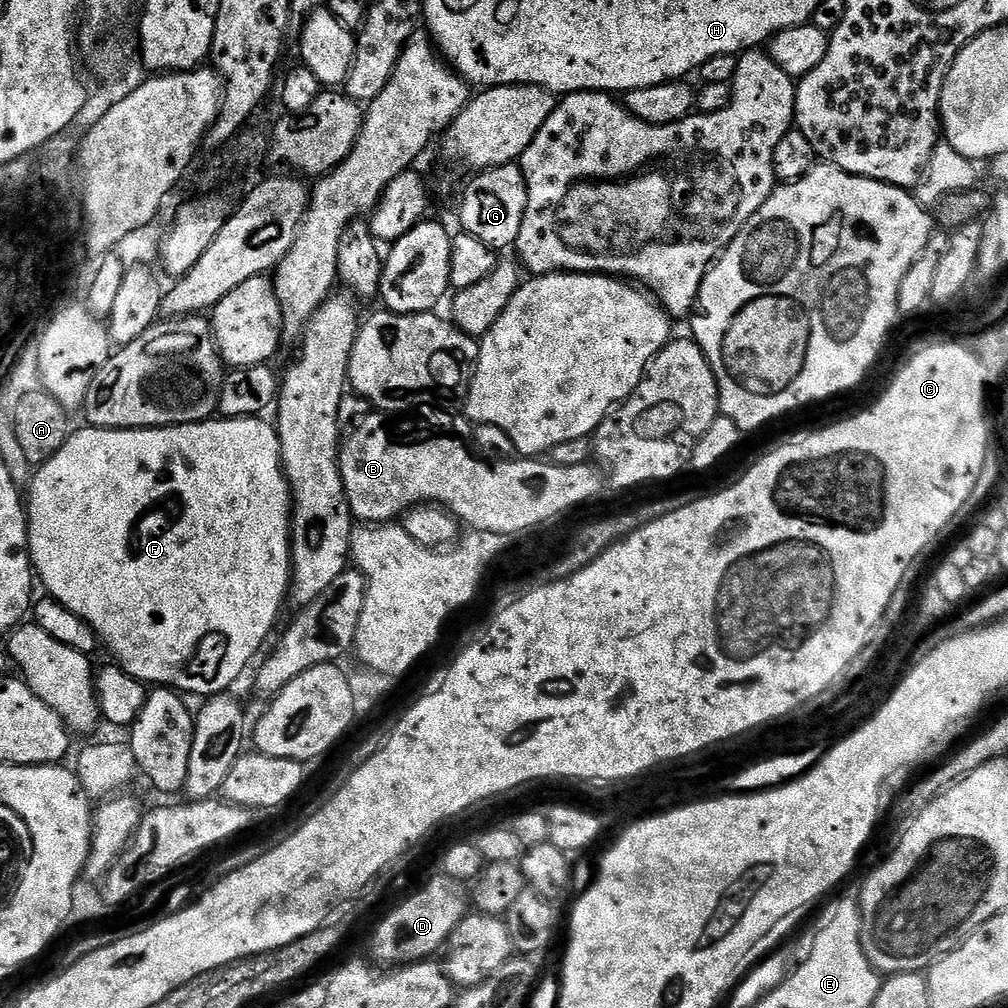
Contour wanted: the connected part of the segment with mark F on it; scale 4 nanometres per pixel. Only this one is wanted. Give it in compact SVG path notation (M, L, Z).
M213 418L204 420L201 424L175 424L169 428L93 428L84 426L81 432L73 431L63 446L47 462L37 467L32 474L32 484L26 491L26 511L28 513L28 554L32 558L32 566L35 575L44 583L44 588L49 597L57 600L70 614L78 614L82 622L89 624L96 631L97 637L106 647L112 651L112 656L117 665L129 672L135 680L149 682L166 682L167 687L189 697L219 696L227 693L228 688L244 671L248 668L248 663L261 655L260 647L268 640L268 635L272 632L272 627L276 624L276 619L280 616L280 611L284 608L284 600L289 599L290 585L292 582L292 487L288 485L288 480L284 477L284 463L280 461L280 439L275 427L271 423L267 424L264 418L245 418L243 420L229 420L227 418Z

